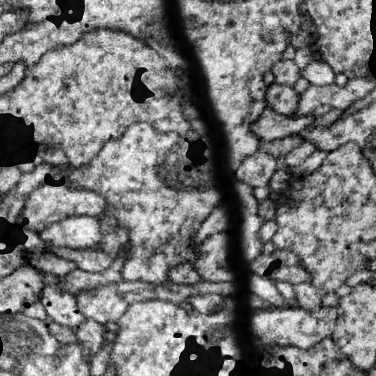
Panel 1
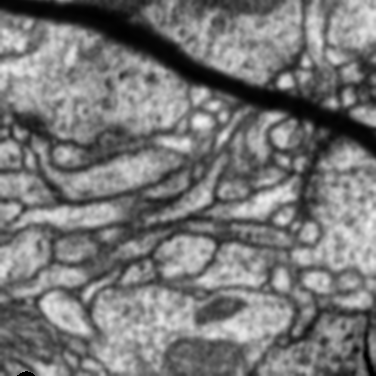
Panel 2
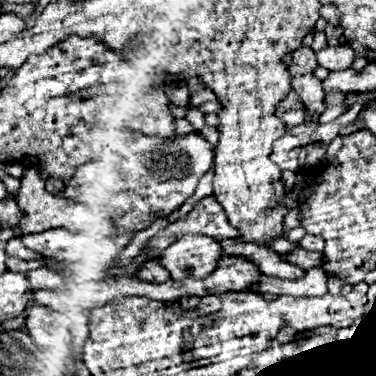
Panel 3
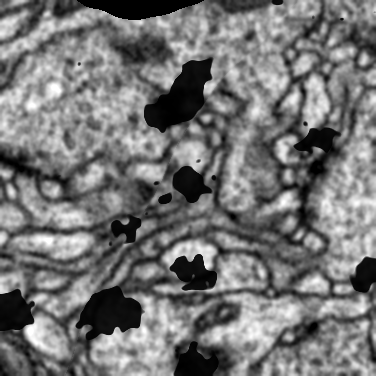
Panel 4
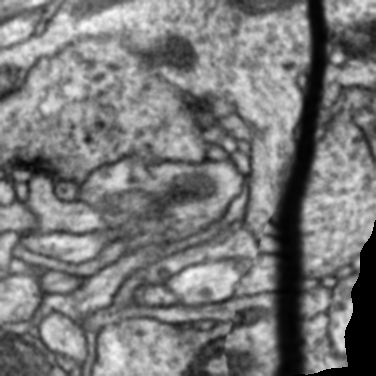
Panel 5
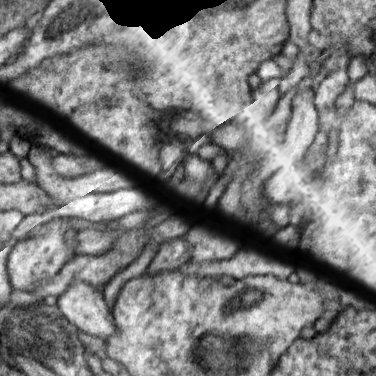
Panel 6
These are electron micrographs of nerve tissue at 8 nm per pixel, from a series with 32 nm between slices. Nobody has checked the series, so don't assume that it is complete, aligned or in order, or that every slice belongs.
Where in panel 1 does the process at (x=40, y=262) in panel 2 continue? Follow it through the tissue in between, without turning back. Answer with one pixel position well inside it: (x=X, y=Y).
(x=5, y=297)

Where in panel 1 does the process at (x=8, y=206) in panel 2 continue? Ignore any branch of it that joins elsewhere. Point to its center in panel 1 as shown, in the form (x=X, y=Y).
(x=1, y=260)

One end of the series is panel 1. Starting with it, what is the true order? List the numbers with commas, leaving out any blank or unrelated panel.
1, 3, 5, 4, 6, 2

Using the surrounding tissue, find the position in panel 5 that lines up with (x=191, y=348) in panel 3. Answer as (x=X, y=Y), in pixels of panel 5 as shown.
(x=203, y=371)

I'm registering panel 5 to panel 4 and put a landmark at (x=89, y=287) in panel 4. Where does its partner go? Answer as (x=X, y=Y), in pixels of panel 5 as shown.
(x=105, y=289)

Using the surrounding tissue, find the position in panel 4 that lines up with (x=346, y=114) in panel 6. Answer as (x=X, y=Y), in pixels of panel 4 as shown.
(x=358, y=97)

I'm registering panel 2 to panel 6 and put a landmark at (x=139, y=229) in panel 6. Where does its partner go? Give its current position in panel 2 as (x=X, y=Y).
(x=109, y=245)

